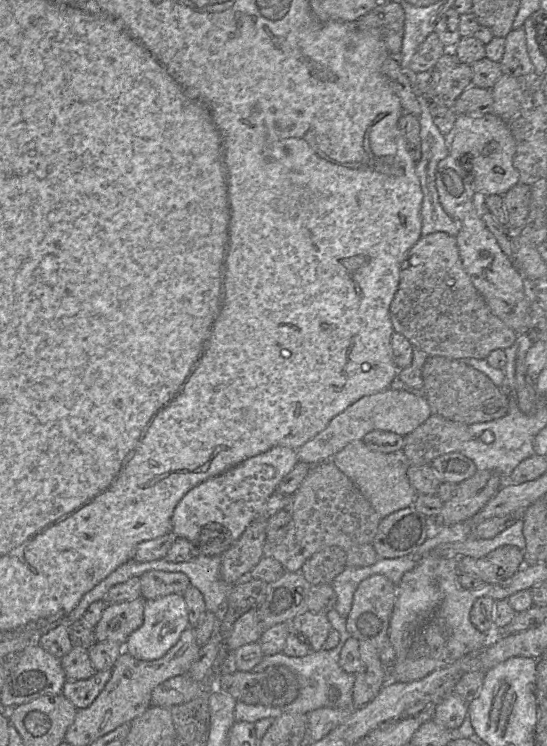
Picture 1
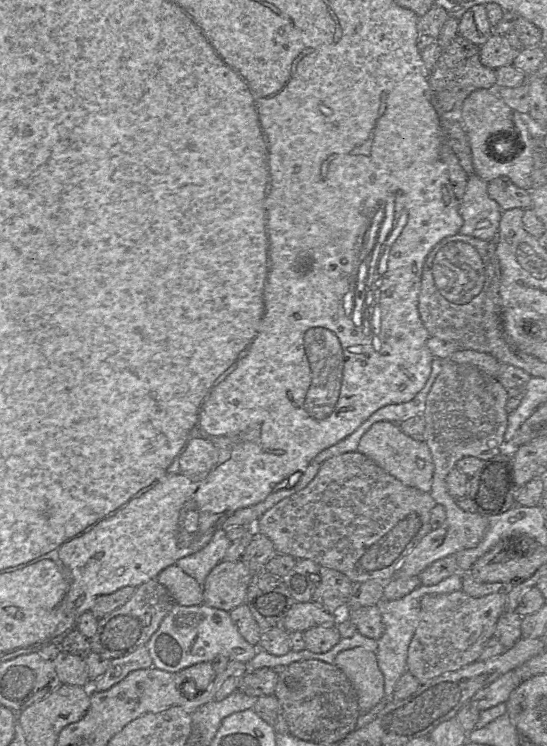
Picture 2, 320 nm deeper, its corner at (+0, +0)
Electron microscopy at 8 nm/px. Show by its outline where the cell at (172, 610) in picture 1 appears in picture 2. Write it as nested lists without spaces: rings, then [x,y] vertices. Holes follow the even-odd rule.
[[[175,603],[146,647],[153,666],[172,673],[200,662],[211,662],[218,655],[248,664],[259,650],[258,646],[249,644],[241,636],[229,612],[203,603],[194,606],[182,606]]]

